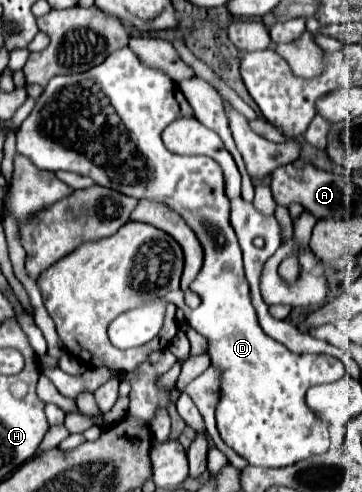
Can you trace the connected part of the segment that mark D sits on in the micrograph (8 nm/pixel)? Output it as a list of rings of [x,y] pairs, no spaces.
[[[120,48],[84,74],[52,78],[38,98],[36,108],[16,132],[16,152],[28,156],[42,170],[90,174],[90,178],[106,188],[114,188],[116,192],[138,200],[158,200],[180,214],[180,218],[194,230],[204,250],[202,270],[190,284],[190,290],[202,298],[202,304],[194,310],[188,308],[182,292],[170,292],[166,300],[174,302],[184,312],[190,326],[210,340],[208,354],[222,374],[222,396],[216,408],[216,422],[222,440],[246,458],[248,464],[262,468],[290,466],[314,454],[324,454],[330,446],[328,426],[306,406],[306,390],[314,384],[334,382],[342,378],[346,370],[342,362],[324,354],[294,354],[262,332],[256,310],[250,302],[240,246],[230,226],[230,202],[224,194],[222,168],[208,156],[172,154],[162,144],[162,130],[182,117],[191,118],[194,113],[180,88],[166,74],[146,68],[130,48]]]

